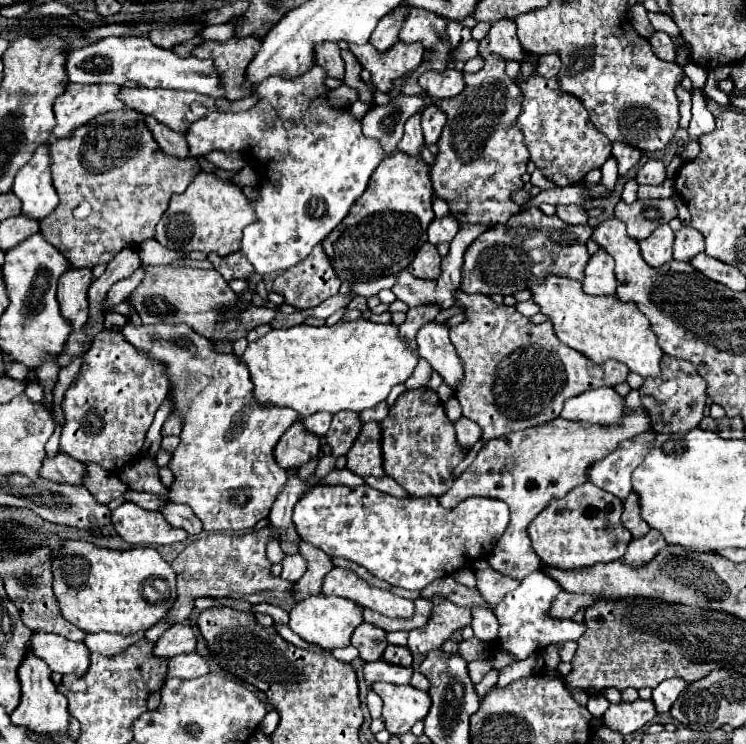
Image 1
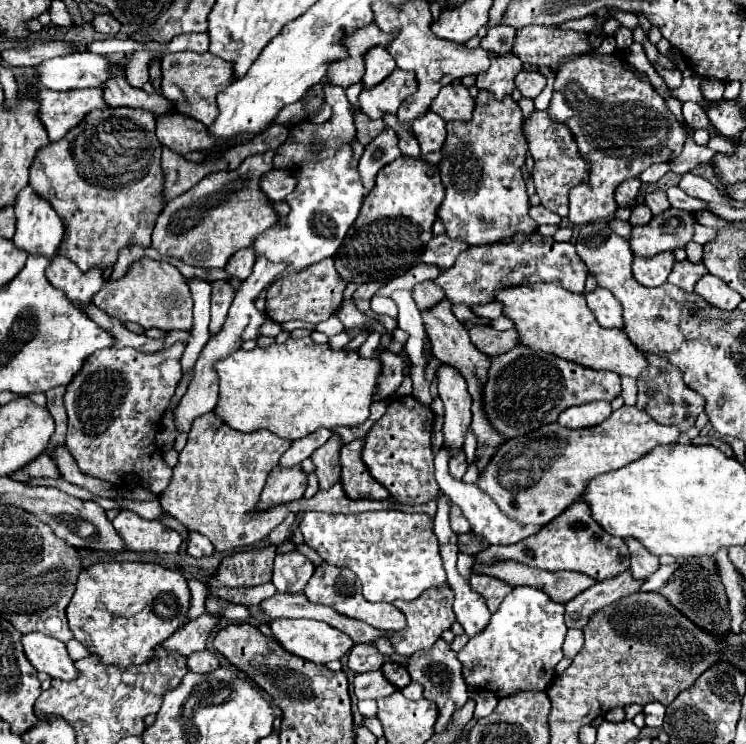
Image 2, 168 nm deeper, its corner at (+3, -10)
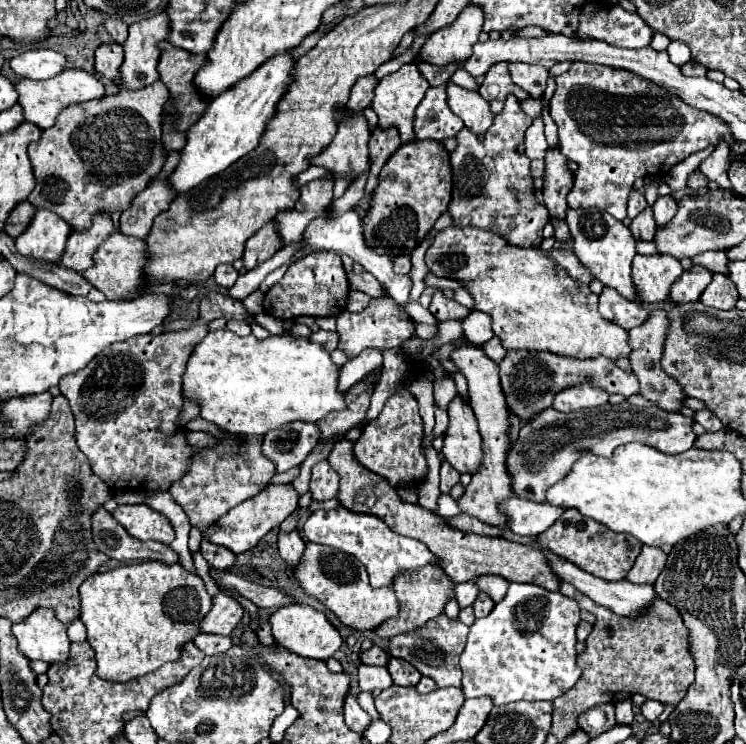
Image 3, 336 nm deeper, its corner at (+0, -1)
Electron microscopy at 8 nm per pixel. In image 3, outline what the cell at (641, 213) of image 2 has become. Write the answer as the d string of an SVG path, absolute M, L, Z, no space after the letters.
M646 206L630 224L632 236L634 238L642 238L642 240L652 240L654 232L656 232L656 220L652 214L652 208Z

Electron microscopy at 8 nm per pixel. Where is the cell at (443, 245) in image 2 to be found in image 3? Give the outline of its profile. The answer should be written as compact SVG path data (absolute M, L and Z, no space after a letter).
M450 226L436 232L434 242L426 250L426 266L436 276L458 278L466 284L468 292L474 296L476 310L492 316L492 330L502 340L506 350L548 350L570 358L604 356L610 360L630 356L628 332L600 316L598 296L592 294L588 286L572 280L564 270L556 268L534 248L524 250L522 246L508 246L508 242L504 242L498 234L484 232L480 228Z

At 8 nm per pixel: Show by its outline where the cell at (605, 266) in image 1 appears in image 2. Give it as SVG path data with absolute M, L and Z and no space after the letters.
M597 287L593 293L585 293L587 305L593 311L597 323L601 327L609 327L609 329L623 329L623 307L621 303L615 299L613 293Z

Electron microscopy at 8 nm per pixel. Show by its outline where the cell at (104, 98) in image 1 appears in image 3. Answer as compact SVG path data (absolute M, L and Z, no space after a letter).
M76 68L64 70L56 78L48 78L48 80L24 78L16 84L16 90L20 94L18 102L24 108L24 120L40 126L42 130L50 128L56 122L60 110L64 110L72 104L80 104L80 102L88 102L92 98L102 98L104 96L104 84L94 74L88 74L88 72L76 70Z

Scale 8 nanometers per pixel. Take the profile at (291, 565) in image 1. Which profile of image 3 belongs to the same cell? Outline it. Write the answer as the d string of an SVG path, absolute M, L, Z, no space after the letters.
M292 530L288 534L280 534L278 536L278 550L280 550L280 558L288 564L288 568L296 570L294 566L300 566L302 554L306 550L306 542L300 536L300 532Z

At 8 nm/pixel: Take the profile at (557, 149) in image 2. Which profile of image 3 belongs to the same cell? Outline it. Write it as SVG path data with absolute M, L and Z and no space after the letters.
M560 146L546 150L544 164L546 164L546 168L544 168L542 192L544 192L546 208L548 208L550 216L564 218L566 210L568 210L566 196L572 188L574 174L568 168L568 158L564 158L564 154L560 154Z

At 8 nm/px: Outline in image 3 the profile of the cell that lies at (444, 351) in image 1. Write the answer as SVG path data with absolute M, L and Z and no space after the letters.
M456 394L448 406L448 418L450 424L444 432L442 452L460 474L474 474L482 460L482 438L468 400Z

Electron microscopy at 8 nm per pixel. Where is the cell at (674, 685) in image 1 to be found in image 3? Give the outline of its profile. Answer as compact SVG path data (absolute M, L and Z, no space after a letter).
M646 700L642 704L642 716L646 716L650 722L654 722L662 712L664 712L664 704L660 704L656 700Z

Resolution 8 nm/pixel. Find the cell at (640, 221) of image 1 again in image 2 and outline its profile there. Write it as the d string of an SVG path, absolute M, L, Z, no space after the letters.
M667 209L663 215L653 217L645 227L633 227L631 249L639 257L653 257L665 251L685 249L693 239L693 225L697 217L691 211Z

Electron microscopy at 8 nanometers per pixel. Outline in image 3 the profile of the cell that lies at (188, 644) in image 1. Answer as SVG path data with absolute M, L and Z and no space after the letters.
M220 592L212 600L212 608L204 616L204 622L200 622L200 632L228 636L236 628L236 624L240 622L242 612L244 610L242 610L242 606L238 602L234 602L230 596Z

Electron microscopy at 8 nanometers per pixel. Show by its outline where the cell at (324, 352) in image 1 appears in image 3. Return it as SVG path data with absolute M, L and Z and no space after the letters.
M216 330L208 332L208 336L194 348L184 374L184 390L188 398L200 404L200 416L204 420L214 422L222 430L234 434L264 436L266 432L296 420L318 422L320 418L326 418L334 410L344 410L346 392L338 390L338 376L340 366L332 362L326 348L310 342L308 338L284 334L258 340L252 334L242 338L228 330Z

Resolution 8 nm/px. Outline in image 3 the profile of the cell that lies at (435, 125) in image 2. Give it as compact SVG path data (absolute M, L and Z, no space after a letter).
M446 84L430 88L414 114L416 140L442 142L456 136L462 126L464 122L446 104Z

